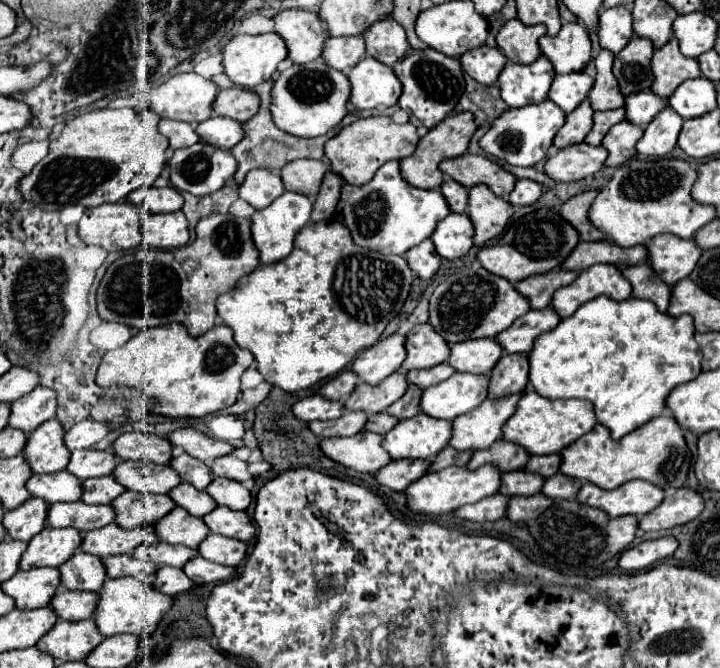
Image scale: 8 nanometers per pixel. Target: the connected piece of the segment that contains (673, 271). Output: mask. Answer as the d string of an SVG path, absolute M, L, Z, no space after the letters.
M672 233L656 235L648 243L648 261L652 261L652 269L668 283L676 285L684 277L692 273L702 249L692 239L680 239Z

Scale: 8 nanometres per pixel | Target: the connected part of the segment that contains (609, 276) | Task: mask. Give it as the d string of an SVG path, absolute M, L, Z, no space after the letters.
M592 265L578 275L578 279L554 293L552 307L566 319L586 301L606 295L614 301L624 301L632 295L630 281L622 275L616 265Z

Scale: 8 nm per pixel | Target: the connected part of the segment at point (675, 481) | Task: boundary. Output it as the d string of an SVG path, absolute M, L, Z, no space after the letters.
M660 415L618 441L610 437L610 429L598 423L590 433L562 451L560 471L570 477L592 481L602 489L616 489L630 479L646 479L662 489L678 489L686 483L690 463L692 453L686 445L682 427L674 421L674 417Z

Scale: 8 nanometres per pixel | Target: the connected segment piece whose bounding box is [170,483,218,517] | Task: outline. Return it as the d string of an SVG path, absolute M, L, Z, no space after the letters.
M180 483L176 489L172 489L170 497L176 501L176 505L184 507L194 517L204 517L210 511L192 511L192 509L216 509L218 507L216 501L206 491L198 491L196 487L188 483Z

